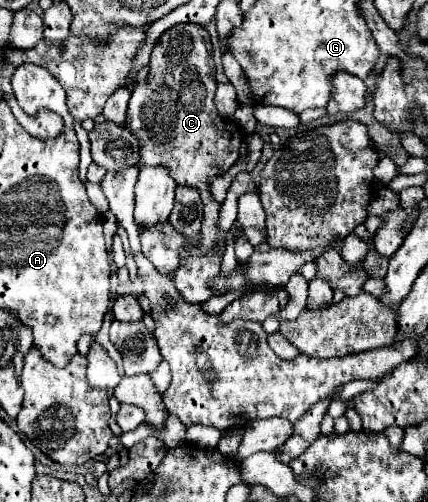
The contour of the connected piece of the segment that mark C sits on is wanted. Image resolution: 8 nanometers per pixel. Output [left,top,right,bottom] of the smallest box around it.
[125,25,243,259]

